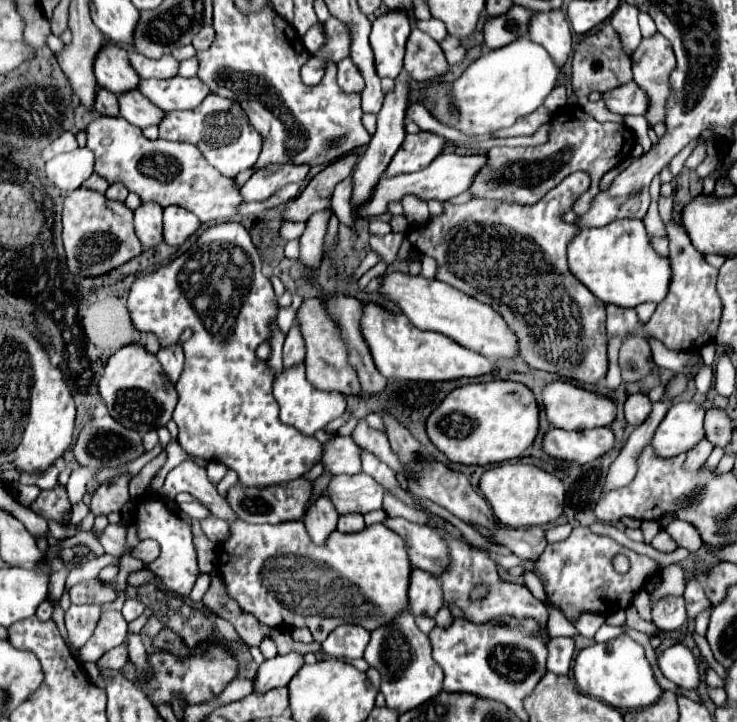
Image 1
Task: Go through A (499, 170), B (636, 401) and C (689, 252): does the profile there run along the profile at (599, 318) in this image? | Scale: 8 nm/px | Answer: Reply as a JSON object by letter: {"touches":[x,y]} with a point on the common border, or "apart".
{"A":{"touches":[545,195]},"B":"apart","C":{"touches":[605,322]}}

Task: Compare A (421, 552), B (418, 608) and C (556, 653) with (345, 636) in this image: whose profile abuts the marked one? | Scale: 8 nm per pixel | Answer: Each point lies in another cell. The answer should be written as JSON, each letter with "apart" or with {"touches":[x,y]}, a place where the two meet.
{"A":"apart","B":"apart","C":"apart"}

